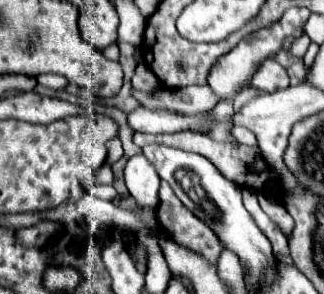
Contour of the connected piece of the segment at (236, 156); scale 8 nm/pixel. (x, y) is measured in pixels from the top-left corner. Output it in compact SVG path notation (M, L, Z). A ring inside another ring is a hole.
M174 132L174 134L134 134L134 144L144 146L144 144L162 144L162 146L172 146L172 148L182 148L186 152L198 152L204 158L210 158L210 162L214 162L214 166L218 166L218 170L222 170L222 174L226 178L230 178L232 182L236 182L238 186L246 184L252 188L262 188L266 180L272 180L272 172L268 170L268 164L262 160L260 150L256 146L232 146L232 144L220 144L210 140L208 136L200 136L194 132ZM248 166L252 166L252 174L246 180L248 174Z

